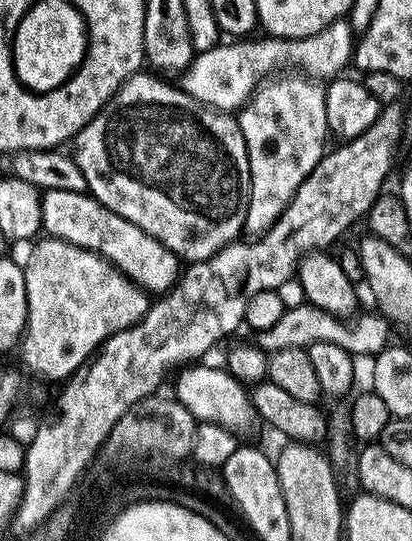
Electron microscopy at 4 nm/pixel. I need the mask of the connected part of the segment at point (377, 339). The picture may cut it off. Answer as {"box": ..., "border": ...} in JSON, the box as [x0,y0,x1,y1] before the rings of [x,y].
{"box":[255,301,391,357],"border":[[[301,301],[298,307],[286,306],[283,317],[279,317],[279,321],[271,325],[271,329],[256,332],[255,343],[262,351],[272,353],[279,349],[299,349],[300,347],[307,349],[319,341],[331,341],[333,345],[347,349],[354,357],[360,357],[360,355],[373,357],[378,351],[384,351],[390,342],[389,330],[391,327],[380,314],[372,314],[361,313],[352,321],[346,321],[344,318],[332,315],[327,309],[319,309],[319,305]]]}

